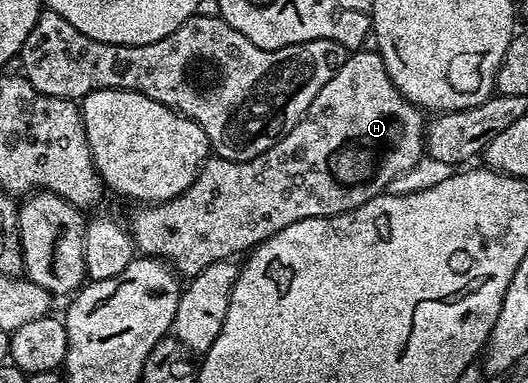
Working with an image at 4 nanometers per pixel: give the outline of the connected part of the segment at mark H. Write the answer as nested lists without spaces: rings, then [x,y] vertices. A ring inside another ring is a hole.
[[[359,49],[354,53],[348,54],[347,60],[339,66],[339,72],[323,86],[321,93],[317,93],[317,97],[313,97],[313,105],[309,105],[309,109],[305,109],[301,121],[297,121],[297,125],[293,125],[293,129],[289,129],[289,133],[285,137],[281,137],[273,146],[265,149],[265,153],[261,153],[249,161],[241,161],[240,163],[218,157],[208,158],[207,162],[199,168],[193,185],[189,185],[189,189],[185,189],[185,193],[181,193],[164,203],[140,206],[138,208],[139,212],[132,217],[131,223],[129,222],[131,238],[135,241],[138,254],[143,257],[162,259],[170,264],[180,276],[190,277],[201,273],[201,269],[205,269],[217,261],[221,261],[222,259],[234,260],[236,257],[239,257],[235,255],[241,254],[240,256],[242,256],[244,253],[250,252],[269,237],[273,237],[273,233],[285,229],[285,225],[293,225],[297,221],[305,221],[313,217],[340,215],[346,211],[357,209],[361,205],[365,205],[365,201],[384,194],[389,181],[393,181],[393,177],[405,173],[405,169],[410,169],[412,165],[417,165],[417,161],[422,159],[425,154],[424,112],[416,107],[415,104],[409,102],[395,88],[393,81],[389,77],[389,73],[385,69],[383,58],[379,56],[378,50],[367,50]]]

